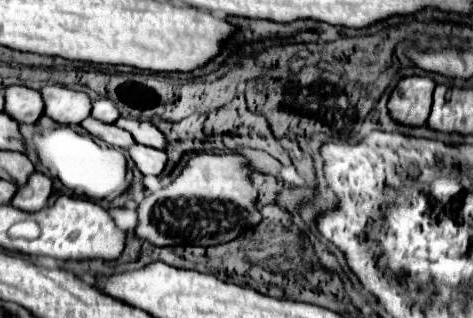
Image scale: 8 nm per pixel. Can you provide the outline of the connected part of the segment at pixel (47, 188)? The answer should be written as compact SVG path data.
M32 172L24 186L18 186L10 204L18 210L38 212L46 206L46 200L52 192L52 180L40 172Z

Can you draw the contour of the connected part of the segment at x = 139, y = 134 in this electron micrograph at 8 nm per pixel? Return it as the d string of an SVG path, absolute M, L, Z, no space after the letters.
M118 118L116 126L126 128L138 144L152 146L152 148L164 148L166 138L164 134L152 124L152 122L140 122L140 120L130 120L130 118Z

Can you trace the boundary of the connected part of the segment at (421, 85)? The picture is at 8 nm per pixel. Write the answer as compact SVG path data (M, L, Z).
M406 76L390 92L388 110L394 120L410 126L426 124L436 82L430 76Z

